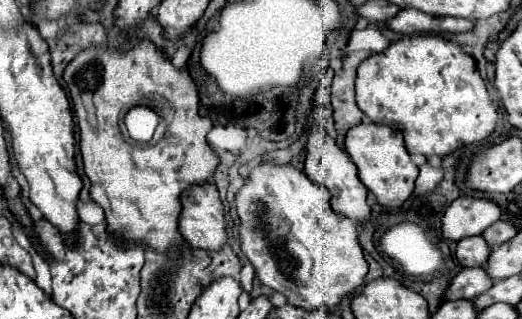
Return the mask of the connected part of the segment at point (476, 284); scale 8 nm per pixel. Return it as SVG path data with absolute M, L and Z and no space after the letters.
M463 268L447 288L445 300L459 300L459 298L477 298L479 294L487 292L493 286L493 280L485 272L485 268Z

